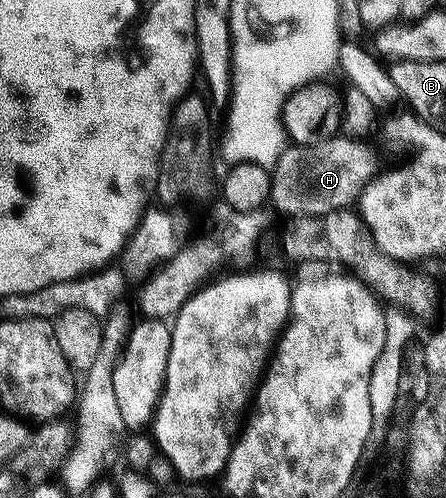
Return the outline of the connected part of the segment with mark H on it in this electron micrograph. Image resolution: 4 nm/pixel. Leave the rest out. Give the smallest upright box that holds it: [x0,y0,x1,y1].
[270,135,378,218]

